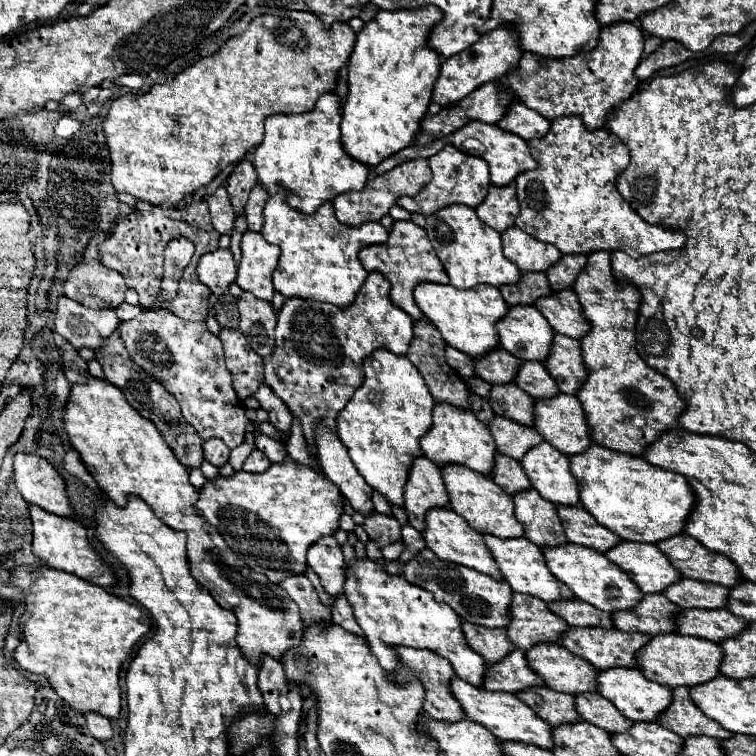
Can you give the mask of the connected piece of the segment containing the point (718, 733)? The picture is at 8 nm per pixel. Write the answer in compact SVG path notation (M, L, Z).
M671 688L671 694L673 694L671 704L657 718L657 722L663 728L673 730L681 738L697 736L697 734L705 734L705 736L713 736L713 738L729 738L729 736L733 736L731 732L723 730L715 720L707 718L693 704L687 688Z

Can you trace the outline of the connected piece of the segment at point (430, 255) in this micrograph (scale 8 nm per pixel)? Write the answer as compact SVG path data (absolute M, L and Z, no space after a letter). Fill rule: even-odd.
M407 220L407 222L393 222L391 232L389 232L389 240L385 244L379 246L369 246L363 248L359 252L359 260L365 266L367 272L377 270L383 276L387 276L387 280L391 282L391 300L395 306L399 306L401 310L405 310L413 320L423 318L423 312L415 306L413 300L413 288L419 282L439 282L439 284L449 284L447 280L447 272L443 272L443 266L439 264L439 258L433 250L431 240L427 238L425 230L421 226L417 226L415 222Z

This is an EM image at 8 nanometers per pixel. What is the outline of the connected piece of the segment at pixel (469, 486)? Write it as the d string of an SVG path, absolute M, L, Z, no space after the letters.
M445 464L441 468L443 480L445 480L445 488L449 494L449 504L451 508L463 516L471 528L475 528L481 534L493 534L499 538L519 538L523 536L523 526L517 522L515 514L513 514L513 498L503 492L489 476L483 476L467 466L459 466L459 464Z

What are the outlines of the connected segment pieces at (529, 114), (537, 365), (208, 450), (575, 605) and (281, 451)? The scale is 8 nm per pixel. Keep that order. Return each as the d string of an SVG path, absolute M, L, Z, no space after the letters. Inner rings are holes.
M513 100L507 106L505 116L499 120L499 128L517 134L523 140L545 136L549 126L551 126L549 120L545 120L543 116L539 116L539 112L533 112L519 100Z
M525 360L521 364L515 376L515 384L533 398L551 398L559 392L555 380L549 376L543 362L535 360Z
M211 438L203 442L203 456L215 466L223 466L229 460L229 448L219 438Z
M577 598L551 602L547 604L553 614L563 618L569 626L601 626L601 628L613 628L611 614L603 612L599 608L591 608L591 604L581 602Z
M257 434L255 436L255 446L259 450L263 450L271 462L281 462L287 456L283 444L273 440L273 438L269 438L269 436L265 436L265 434Z

